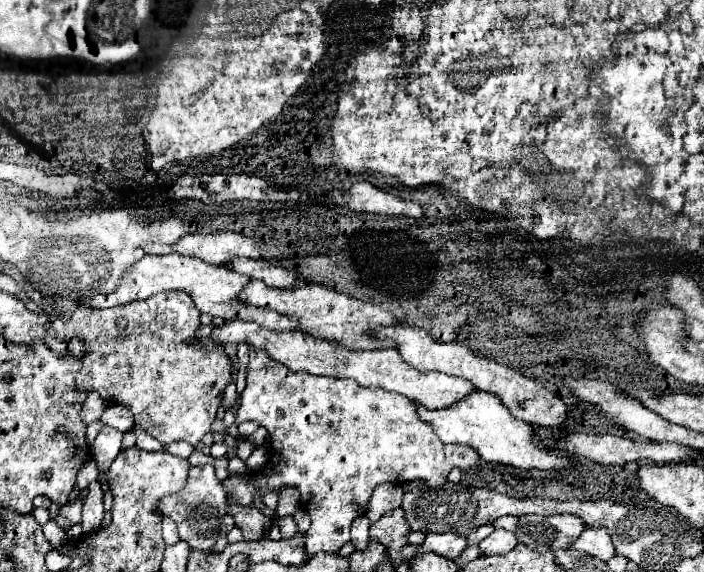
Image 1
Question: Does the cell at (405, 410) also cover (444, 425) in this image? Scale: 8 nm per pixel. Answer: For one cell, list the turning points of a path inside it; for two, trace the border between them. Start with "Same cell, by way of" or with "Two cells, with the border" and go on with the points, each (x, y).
Two cells, with the border (415, 404), (418, 414), (426, 422), (432, 424), (435, 433), (438, 435), (438, 438), (442, 439), (442, 442), (471, 446), (483, 461)

